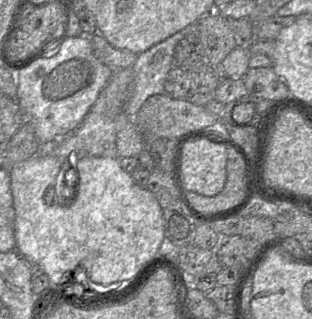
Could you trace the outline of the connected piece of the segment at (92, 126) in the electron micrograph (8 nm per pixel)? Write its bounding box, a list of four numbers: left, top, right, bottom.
[52,66,135,188]

